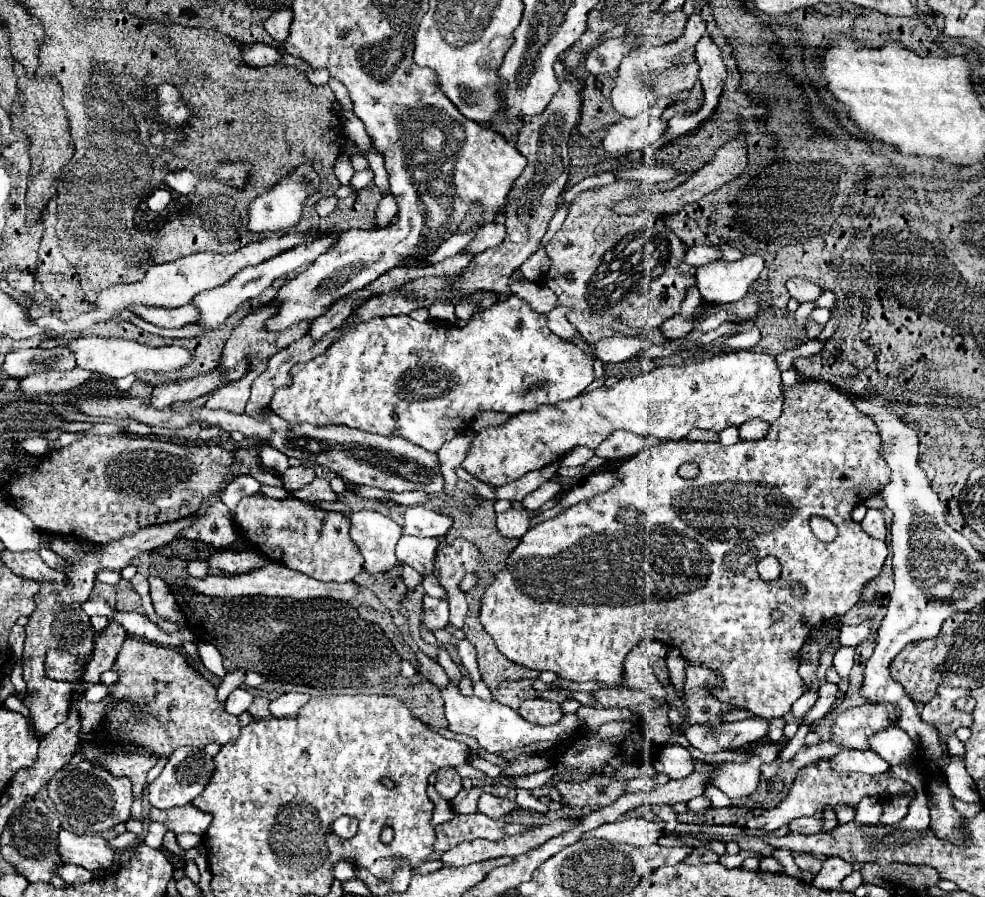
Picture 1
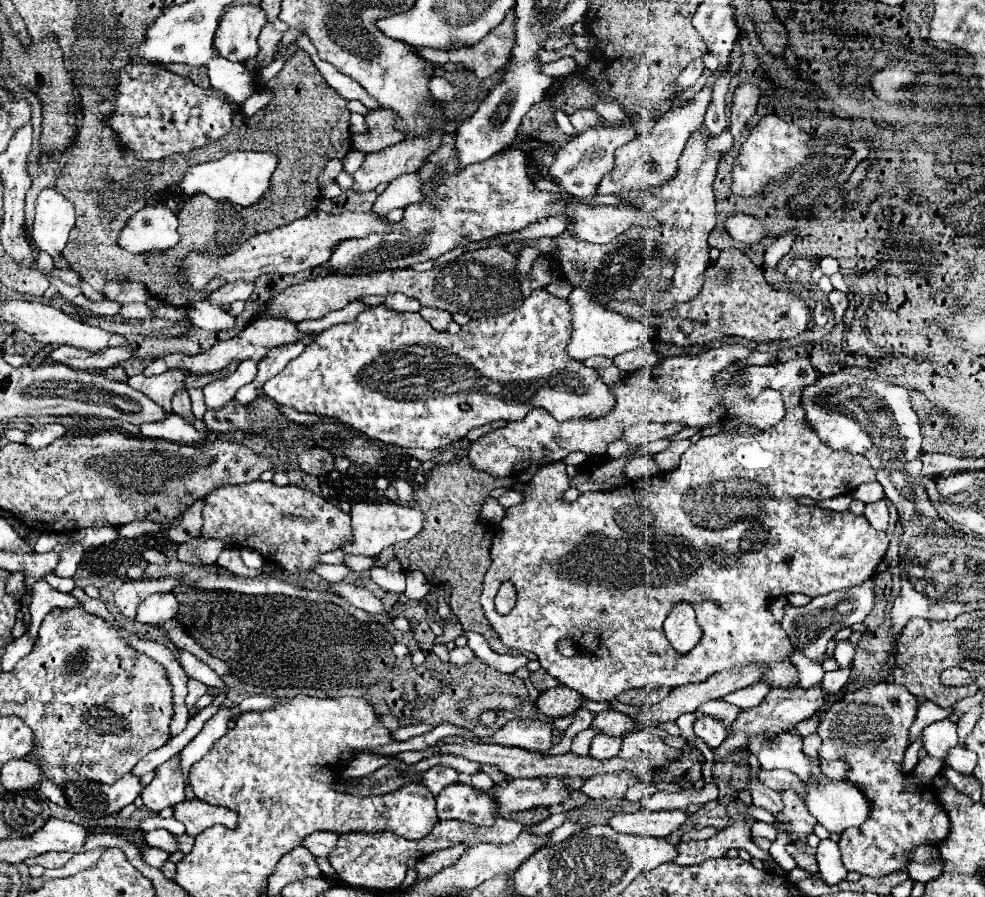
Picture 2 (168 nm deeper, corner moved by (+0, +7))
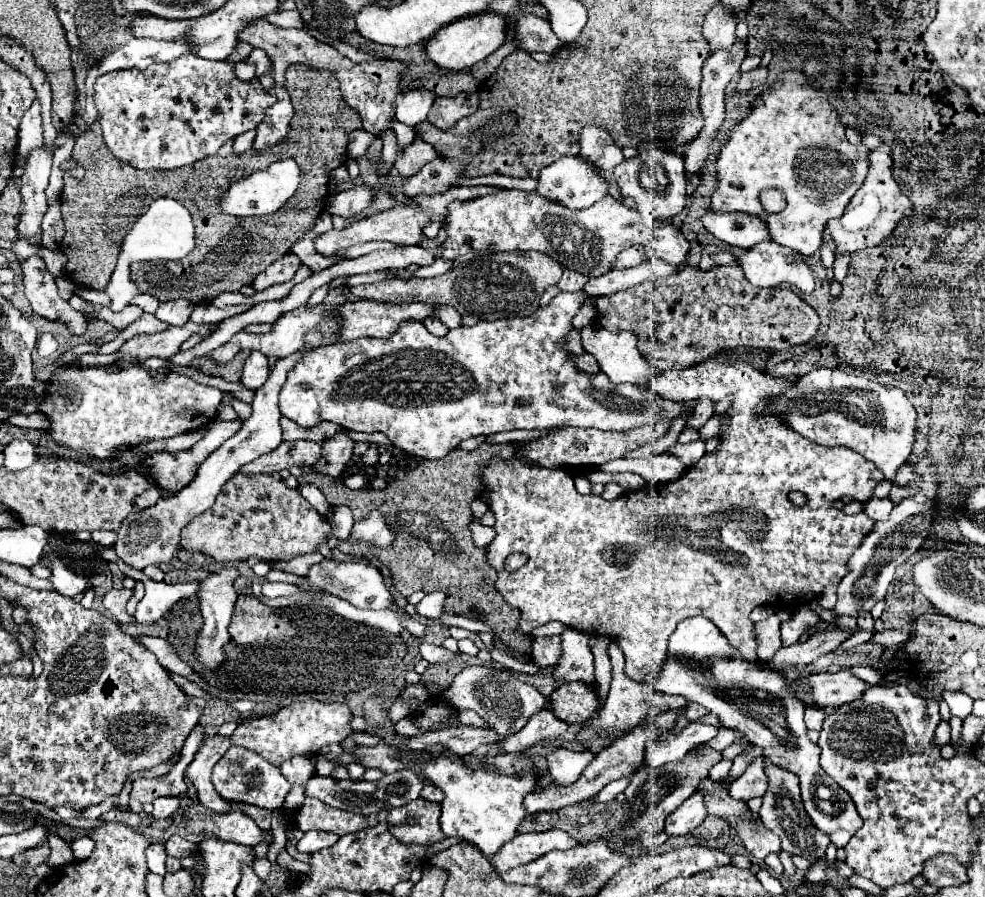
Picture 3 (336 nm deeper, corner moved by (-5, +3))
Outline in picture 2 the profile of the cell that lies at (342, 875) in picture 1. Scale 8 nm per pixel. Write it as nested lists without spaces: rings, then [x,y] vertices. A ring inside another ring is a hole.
[[[320,831],[320,833],[312,833],[310,837],[306,837],[304,847],[316,857],[328,857],[328,853],[332,853],[332,849],[336,847],[336,841],[338,841],[336,833]]]

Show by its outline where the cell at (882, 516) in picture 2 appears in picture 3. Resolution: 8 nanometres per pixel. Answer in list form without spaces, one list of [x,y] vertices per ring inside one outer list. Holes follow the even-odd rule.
[[[871,497],[867,503],[865,503],[865,513],[873,519],[873,521],[883,521],[889,517],[893,509],[893,503],[885,497],[885,499],[879,499],[879,497]]]

